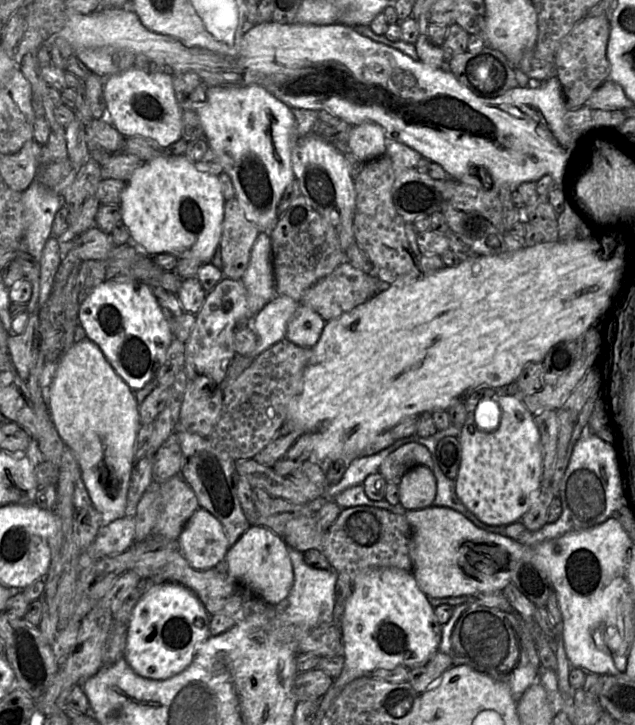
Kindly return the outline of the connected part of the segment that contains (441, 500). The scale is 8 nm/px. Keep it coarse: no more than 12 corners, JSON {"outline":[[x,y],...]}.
{"outline":[[436,461],[434,506],[451,508],[477,527],[502,534],[504,527],[483,523],[461,503],[455,480],[448,479]]}

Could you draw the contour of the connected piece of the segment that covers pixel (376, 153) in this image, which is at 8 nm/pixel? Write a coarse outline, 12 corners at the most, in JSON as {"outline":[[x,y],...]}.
{"outline":[[374,122],[353,125],[348,144],[364,162],[385,155],[387,141]]}

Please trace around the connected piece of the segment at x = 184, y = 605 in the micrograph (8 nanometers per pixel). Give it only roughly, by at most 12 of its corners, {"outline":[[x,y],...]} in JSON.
{"outline":[[152,585],[127,625],[143,678],[193,661],[211,616],[189,588]]}

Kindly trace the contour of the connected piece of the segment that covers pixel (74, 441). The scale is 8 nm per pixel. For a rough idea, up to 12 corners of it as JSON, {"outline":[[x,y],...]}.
{"outline":[[87,337],[60,358],[51,419],[101,525],[126,516],[134,392]]}

